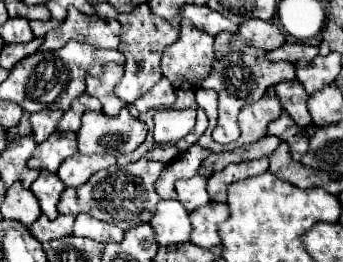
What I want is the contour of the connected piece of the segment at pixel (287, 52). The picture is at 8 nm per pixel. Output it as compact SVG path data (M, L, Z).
M283 44L281 48L267 52L267 58L269 58L269 62L291 62L291 64L295 64L299 60L309 62L317 54L319 54L319 50L313 46L307 46L307 44Z

